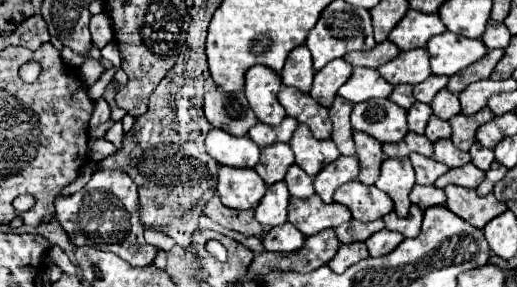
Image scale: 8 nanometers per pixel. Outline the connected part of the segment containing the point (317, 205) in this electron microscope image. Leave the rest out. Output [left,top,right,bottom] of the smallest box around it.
[288,194,352,236]

